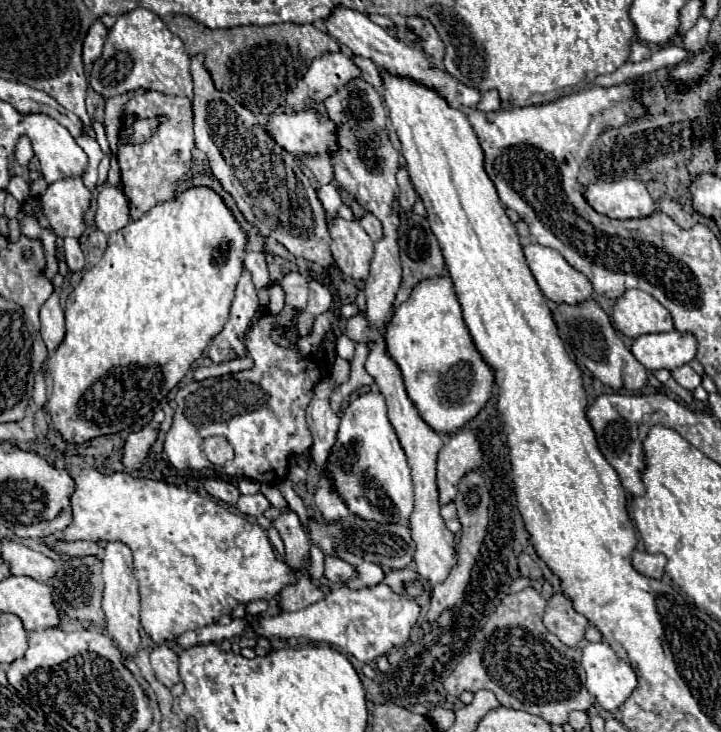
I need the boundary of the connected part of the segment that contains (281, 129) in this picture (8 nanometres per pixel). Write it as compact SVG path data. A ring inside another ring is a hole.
M300 111L294 115L280 113L272 117L268 129L276 143L290 153L320 155L326 151L336 151L334 123L320 123L314 111Z

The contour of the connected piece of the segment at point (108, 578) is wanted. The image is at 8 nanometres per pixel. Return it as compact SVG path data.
M108 543L104 549L102 559L102 579L104 579L104 601L102 609L106 615L106 631L120 647L120 651L128 657L136 657L140 651L140 597L138 597L138 583L132 573L132 555L130 549L122 543Z

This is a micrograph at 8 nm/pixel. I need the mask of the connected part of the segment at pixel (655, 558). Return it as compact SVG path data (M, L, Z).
M638 549L638 551L632 553L632 563L640 573L644 573L648 577L654 577L654 579L662 579L666 557L660 555L660 553L652 555L652 553L646 553L646 551Z

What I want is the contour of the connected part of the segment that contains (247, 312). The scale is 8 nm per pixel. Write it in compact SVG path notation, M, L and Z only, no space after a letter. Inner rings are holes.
M248 269L242 271L242 277L236 287L236 297L232 301L230 319L226 321L220 335L212 339L208 345L208 357L214 363L232 361L246 355L246 333L254 323L258 311L258 297L256 287L252 283L252 273Z

